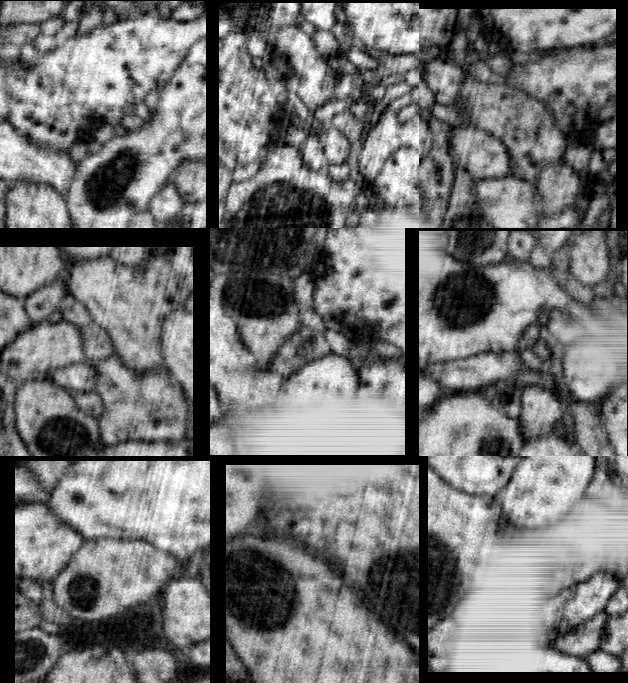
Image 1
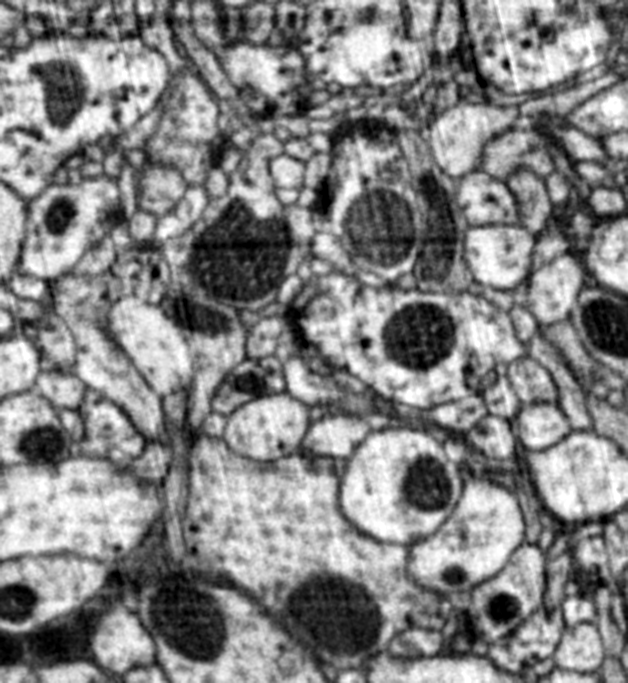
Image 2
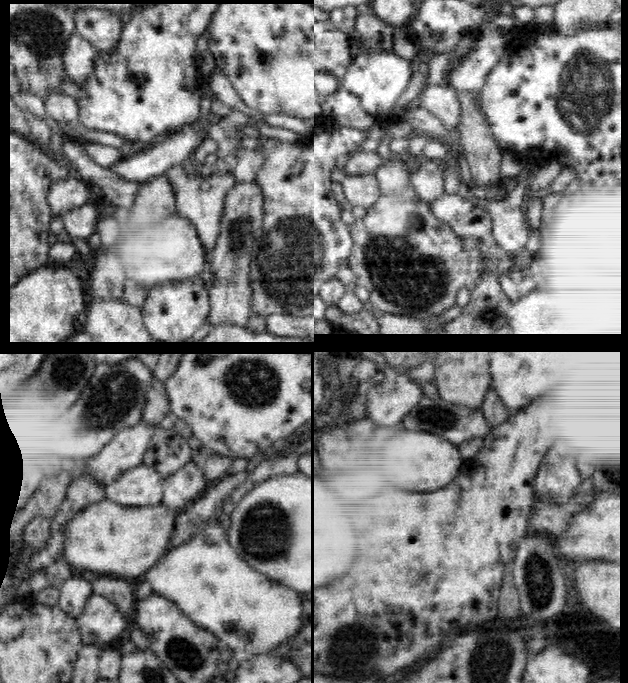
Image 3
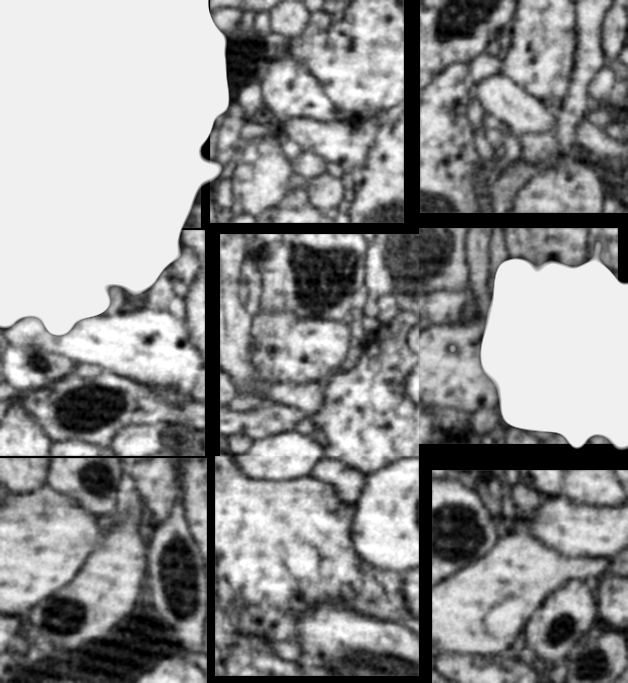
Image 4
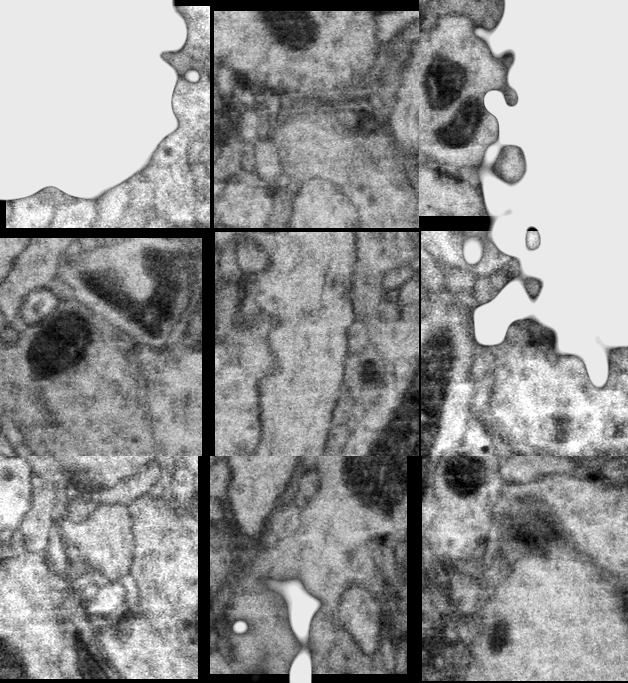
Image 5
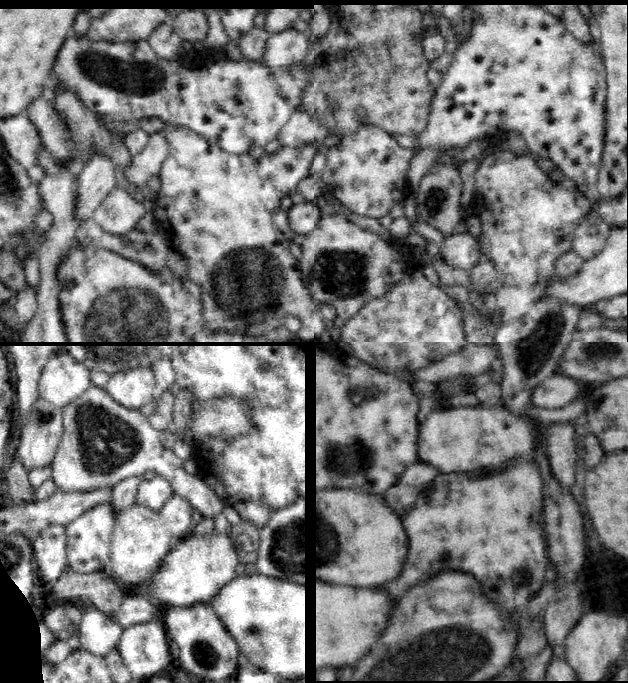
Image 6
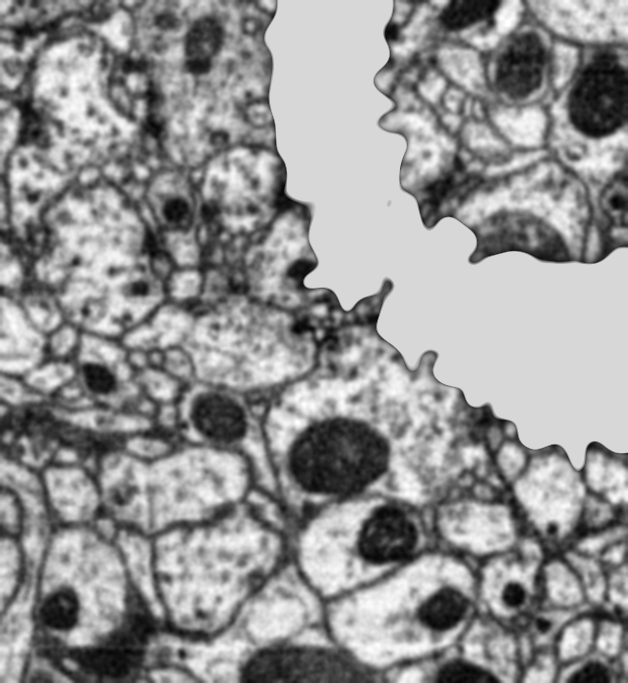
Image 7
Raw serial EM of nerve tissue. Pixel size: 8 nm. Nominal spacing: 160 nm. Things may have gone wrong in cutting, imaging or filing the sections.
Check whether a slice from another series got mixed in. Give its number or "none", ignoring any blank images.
5

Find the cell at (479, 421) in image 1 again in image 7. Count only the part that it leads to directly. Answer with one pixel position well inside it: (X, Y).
(351, 544)

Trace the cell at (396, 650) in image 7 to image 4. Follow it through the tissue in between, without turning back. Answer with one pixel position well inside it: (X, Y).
(481, 611)

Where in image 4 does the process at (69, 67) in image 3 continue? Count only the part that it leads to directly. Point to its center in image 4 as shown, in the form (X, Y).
(614, 27)

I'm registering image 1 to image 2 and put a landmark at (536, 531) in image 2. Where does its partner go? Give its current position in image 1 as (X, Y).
(604, 481)

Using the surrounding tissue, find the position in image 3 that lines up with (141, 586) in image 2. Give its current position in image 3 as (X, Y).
(543, 602)

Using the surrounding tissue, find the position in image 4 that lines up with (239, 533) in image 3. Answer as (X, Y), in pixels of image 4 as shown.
(491, 519)

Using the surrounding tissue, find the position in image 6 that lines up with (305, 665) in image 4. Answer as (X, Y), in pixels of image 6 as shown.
(471, 645)

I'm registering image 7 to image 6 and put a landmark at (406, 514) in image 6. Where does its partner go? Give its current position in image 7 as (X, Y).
(296, 520)

